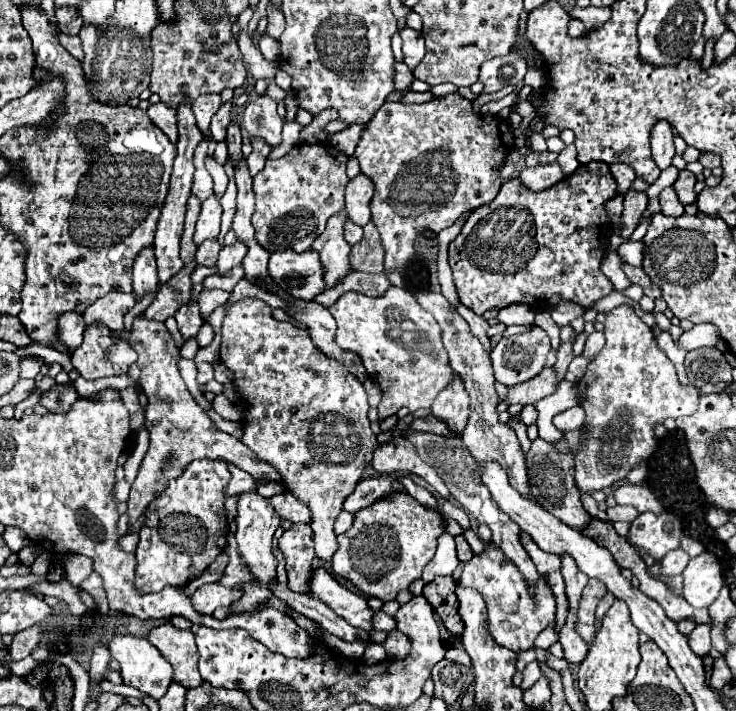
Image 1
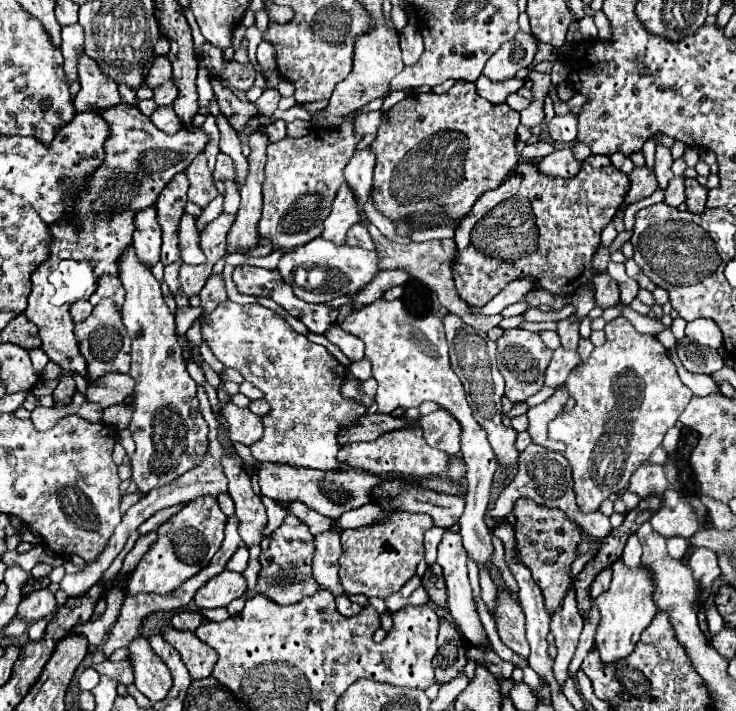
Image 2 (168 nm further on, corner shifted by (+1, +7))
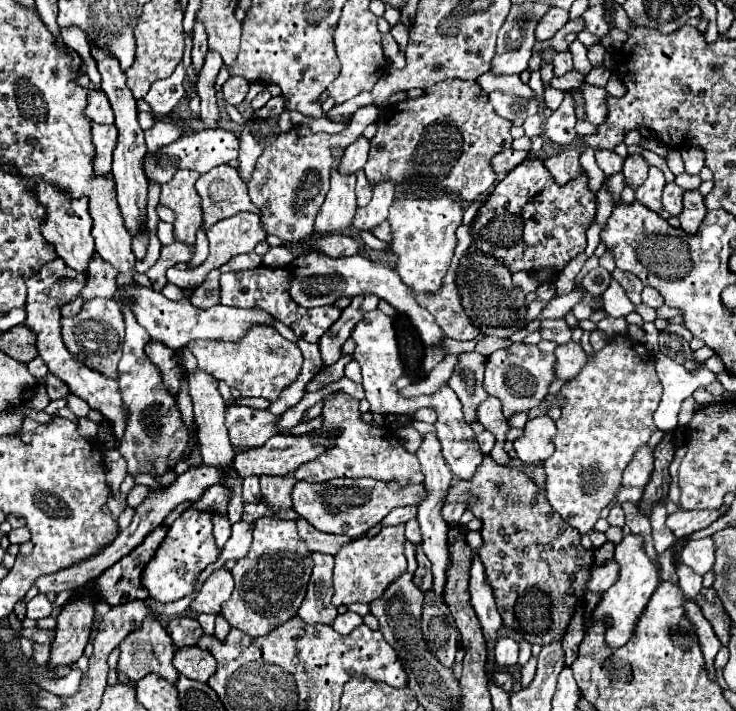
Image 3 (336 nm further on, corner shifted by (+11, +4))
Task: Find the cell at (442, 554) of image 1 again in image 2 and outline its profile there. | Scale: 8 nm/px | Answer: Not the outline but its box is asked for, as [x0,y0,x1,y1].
[424,527,444,565]

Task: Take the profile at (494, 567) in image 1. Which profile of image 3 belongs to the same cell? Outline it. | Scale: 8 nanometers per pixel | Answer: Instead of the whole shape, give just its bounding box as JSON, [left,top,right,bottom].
[494,636,518,666]

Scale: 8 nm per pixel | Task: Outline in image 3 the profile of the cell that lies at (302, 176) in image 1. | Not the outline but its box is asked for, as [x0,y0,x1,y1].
[248,106,378,244]

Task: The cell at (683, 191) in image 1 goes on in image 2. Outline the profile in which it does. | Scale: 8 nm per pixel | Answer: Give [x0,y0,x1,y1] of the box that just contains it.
[684,179,708,213]

